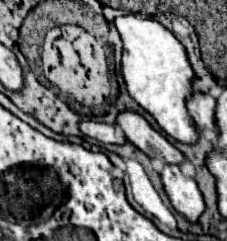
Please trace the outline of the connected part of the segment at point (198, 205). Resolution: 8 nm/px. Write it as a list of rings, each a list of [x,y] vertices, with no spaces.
[[[165,166],[161,172],[165,192],[173,204],[173,208],[187,220],[197,222],[201,214],[205,212],[205,200],[201,198],[201,192],[197,190],[195,180],[181,174],[179,166]]]

